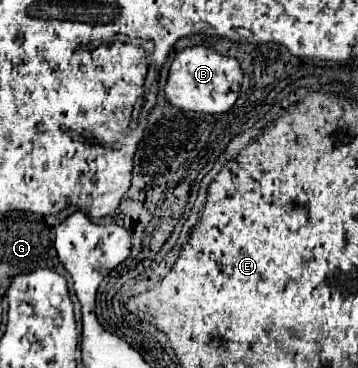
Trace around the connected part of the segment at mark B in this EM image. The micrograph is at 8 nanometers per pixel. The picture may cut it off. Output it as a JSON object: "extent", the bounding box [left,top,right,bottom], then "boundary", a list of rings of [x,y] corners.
{"extent":[165,46,243,114],"boundary":[[[191,46],[175,56],[169,70],[169,80],[165,84],[165,98],[171,106],[183,112],[223,114],[235,104],[241,78],[243,72],[235,58],[225,58],[205,46]]]}

